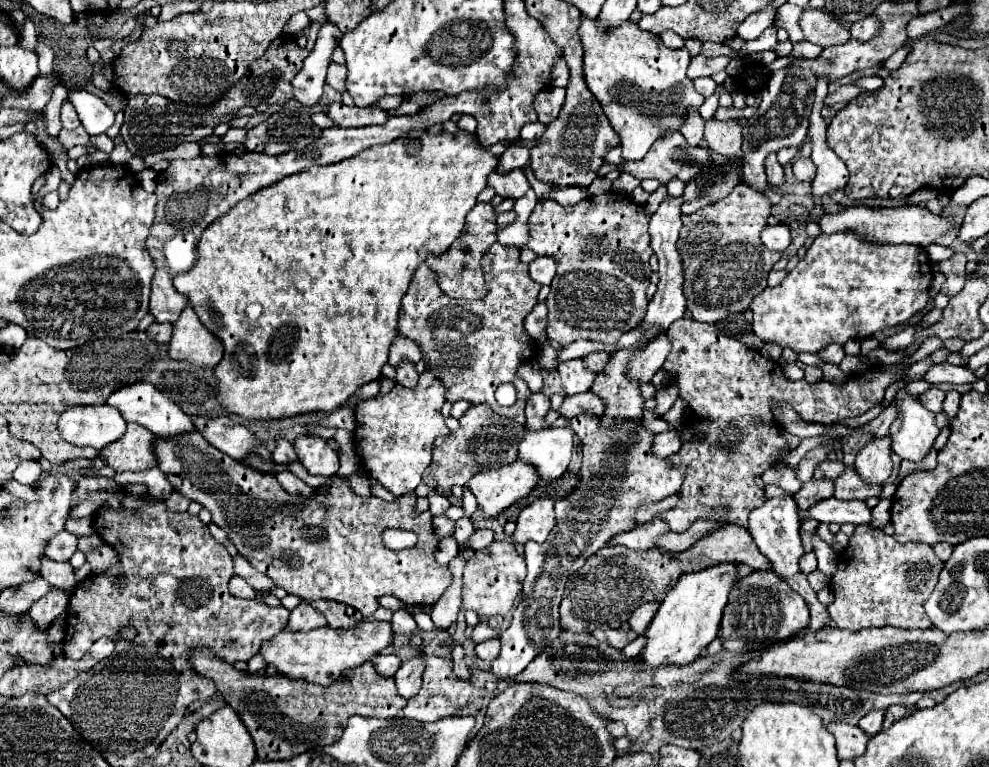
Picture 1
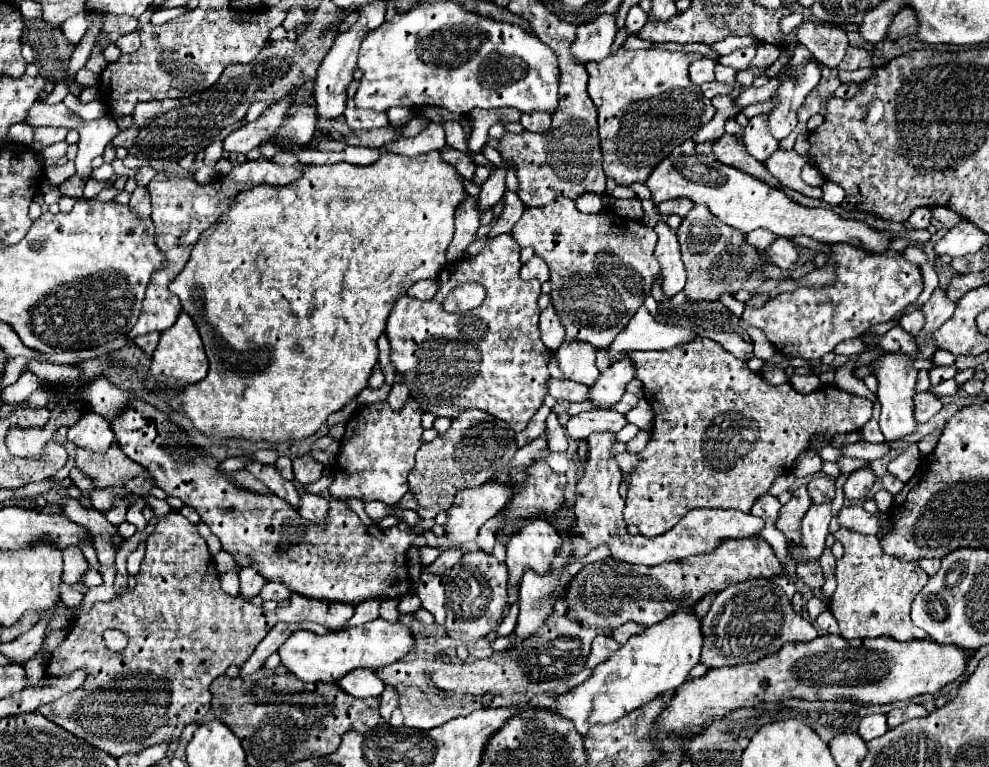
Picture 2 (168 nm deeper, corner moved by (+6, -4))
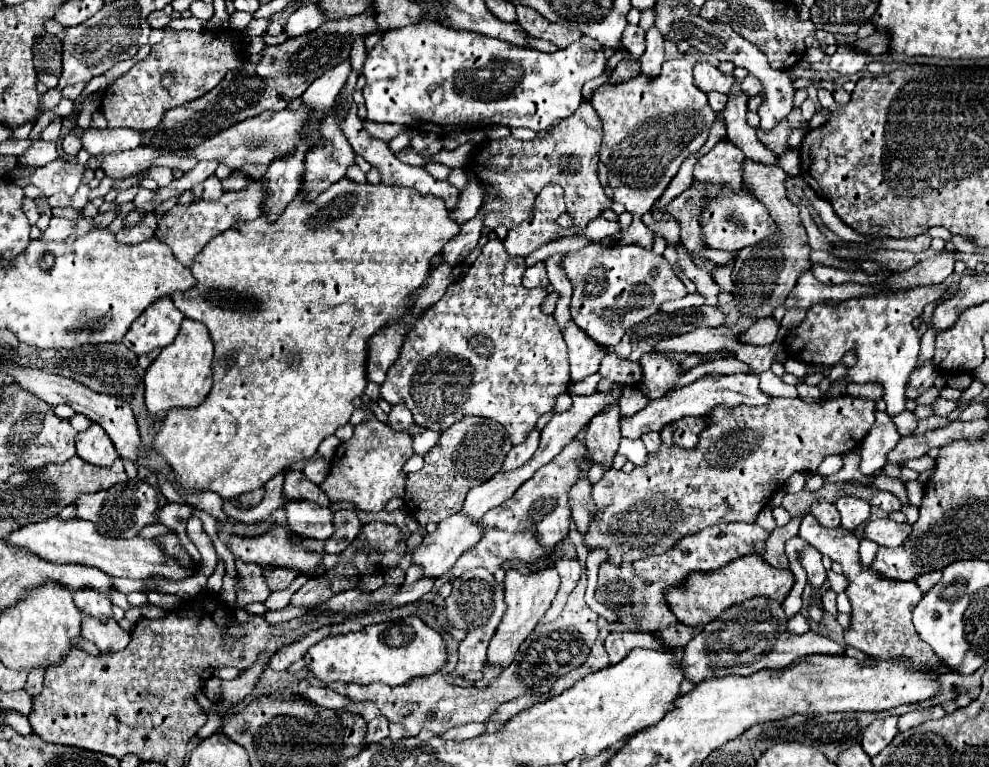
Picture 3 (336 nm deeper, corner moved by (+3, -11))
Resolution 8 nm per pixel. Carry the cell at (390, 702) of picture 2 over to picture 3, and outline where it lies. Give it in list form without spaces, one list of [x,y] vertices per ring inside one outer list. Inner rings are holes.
[[[373,719],[367,723],[367,735],[363,739],[363,745],[371,745],[371,743],[379,743],[385,737],[389,737],[389,723],[387,719]]]

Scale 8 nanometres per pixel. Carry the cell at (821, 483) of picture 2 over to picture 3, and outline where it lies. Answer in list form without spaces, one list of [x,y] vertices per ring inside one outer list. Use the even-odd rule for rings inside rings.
[[[815,501],[811,507],[811,513],[817,517],[817,521],[823,527],[839,527],[839,513],[837,507],[829,501]]]

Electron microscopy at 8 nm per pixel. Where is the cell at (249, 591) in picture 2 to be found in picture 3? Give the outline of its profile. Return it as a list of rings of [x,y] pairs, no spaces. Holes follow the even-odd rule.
[[[277,567],[269,575],[265,575],[265,581],[267,581],[271,591],[279,591],[279,589],[287,589],[297,575],[299,573],[295,569],[281,569],[281,567]]]

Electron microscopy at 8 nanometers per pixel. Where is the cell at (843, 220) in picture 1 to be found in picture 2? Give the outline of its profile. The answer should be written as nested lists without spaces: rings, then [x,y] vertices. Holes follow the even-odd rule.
[[[686,140],[680,148],[682,148],[680,156],[666,156],[654,168],[654,174],[650,174],[650,178],[644,182],[652,192],[654,204],[684,196],[694,200],[694,204],[706,204],[714,216],[722,218],[724,224],[734,226],[744,234],[756,228],[766,228],[786,238],[802,234],[824,244],[846,242],[852,246],[862,246],[872,254],[882,254],[890,248],[890,242],[892,242],[890,232],[870,228],[866,222],[860,222],[860,220],[842,218],[828,208],[804,208],[792,202],[782,190],[770,188],[766,186],[766,182],[718,162],[714,156],[698,154],[694,148],[694,140]]]

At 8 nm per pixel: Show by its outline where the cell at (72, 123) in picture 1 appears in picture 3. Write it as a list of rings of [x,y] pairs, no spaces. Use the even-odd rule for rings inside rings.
[[[37,141],[23,155],[17,157],[17,165],[19,167],[43,167],[53,159],[57,159],[57,143]]]

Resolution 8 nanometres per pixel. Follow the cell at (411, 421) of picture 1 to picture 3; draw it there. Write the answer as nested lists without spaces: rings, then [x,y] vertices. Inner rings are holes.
[[[367,415],[365,421],[355,425],[355,433],[349,441],[343,441],[335,459],[331,461],[329,475],[319,485],[331,503],[353,503],[359,511],[379,513],[391,497],[405,495],[405,475],[401,473],[405,461],[413,455],[411,435],[395,433],[389,425],[381,423],[375,415]]]

